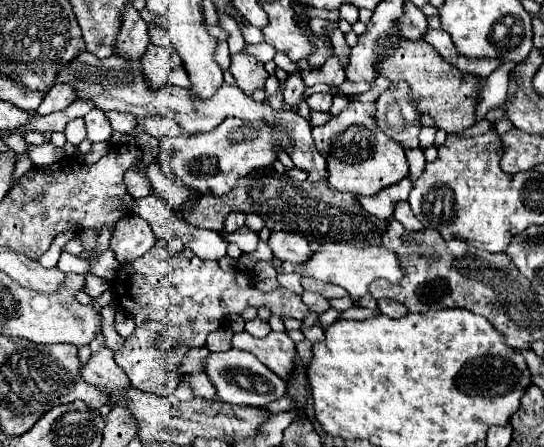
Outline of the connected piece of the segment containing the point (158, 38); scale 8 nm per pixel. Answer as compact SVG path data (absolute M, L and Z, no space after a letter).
M154 27L154 29L150 29L150 39L152 39L152 43L170 49L170 39L168 39L168 35L166 35L166 31L164 31L162 27Z

